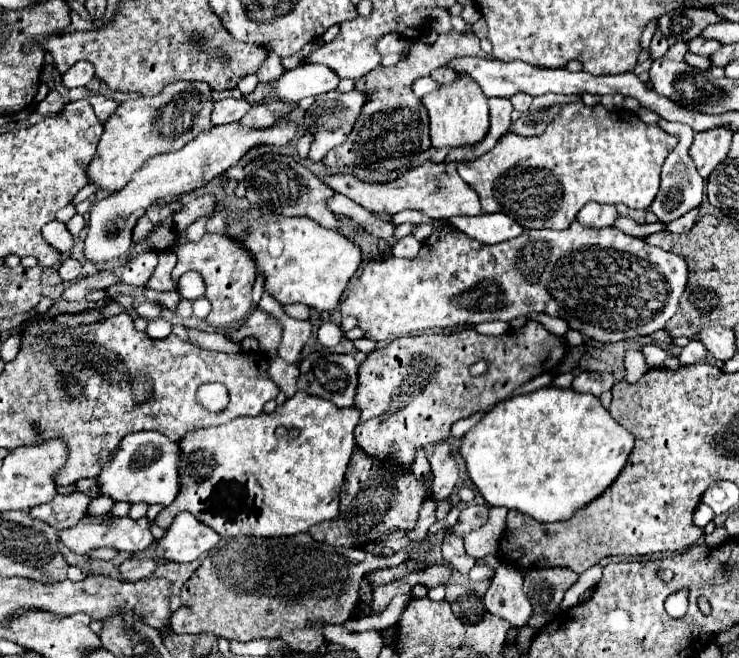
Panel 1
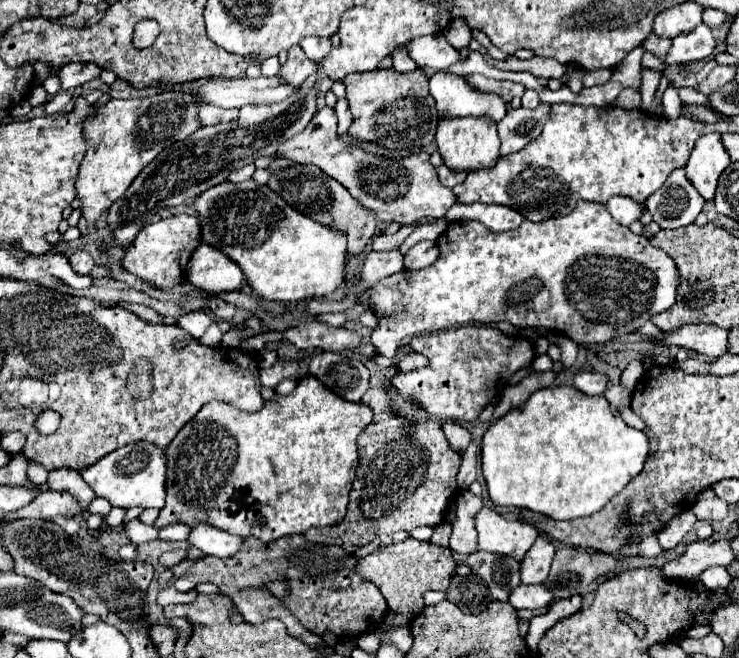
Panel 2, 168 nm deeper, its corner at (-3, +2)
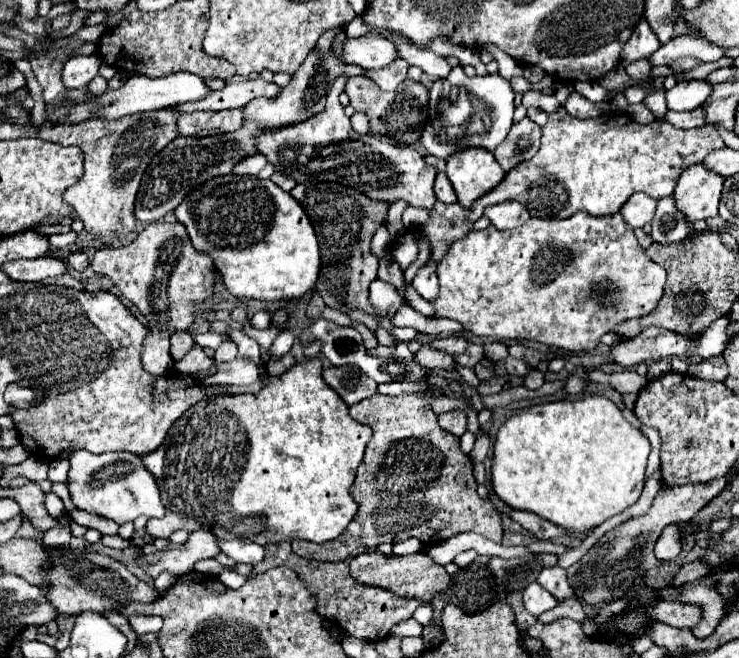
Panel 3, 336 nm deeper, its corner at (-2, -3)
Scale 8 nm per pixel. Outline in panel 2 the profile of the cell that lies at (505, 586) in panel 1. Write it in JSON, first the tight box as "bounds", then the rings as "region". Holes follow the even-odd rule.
{"bounds":[509,584,553,610],"region":[[[521,584],[509,596],[509,604],[517,610],[545,608],[545,606],[549,606],[551,600],[553,600],[553,594],[551,594],[551,590],[545,590],[543,584]]]}

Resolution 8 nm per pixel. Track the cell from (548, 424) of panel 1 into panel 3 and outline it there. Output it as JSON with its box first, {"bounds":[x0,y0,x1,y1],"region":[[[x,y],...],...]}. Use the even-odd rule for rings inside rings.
{"bounds":[490,395,650,533],"region":[[[588,395],[588,397],[582,397],[582,399],[576,399],[576,401],[552,401],[552,403],[542,403],[542,405],[532,405],[528,407],[526,411],[510,417],[500,429],[498,429],[498,435],[496,435],[496,441],[494,441],[494,453],[492,453],[492,467],[490,467],[490,483],[492,483],[492,489],[494,493],[512,509],[516,511],[530,511],[530,513],[536,513],[538,517],[542,519],[548,519],[564,529],[570,529],[570,531],[576,531],[576,533],[586,533],[588,529],[592,527],[598,527],[600,523],[604,523],[606,519],[622,513],[626,507],[630,507],[642,493],[642,487],[644,487],[644,471],[646,471],[646,461],[648,461],[648,455],[650,455],[650,441],[636,429],[632,427],[624,417],[622,417],[622,411],[606,397],[602,395]]]}

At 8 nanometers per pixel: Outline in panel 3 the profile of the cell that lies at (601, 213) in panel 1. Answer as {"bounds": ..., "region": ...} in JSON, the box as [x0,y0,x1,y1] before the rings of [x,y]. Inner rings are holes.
{"bounds":[620,193,656,229],"region":[[[634,193],[620,209],[624,221],[632,227],[632,229],[638,229],[638,227],[644,227],[646,223],[652,221],[654,217],[654,207],[656,207],[656,201],[646,195],[646,193]]]}

